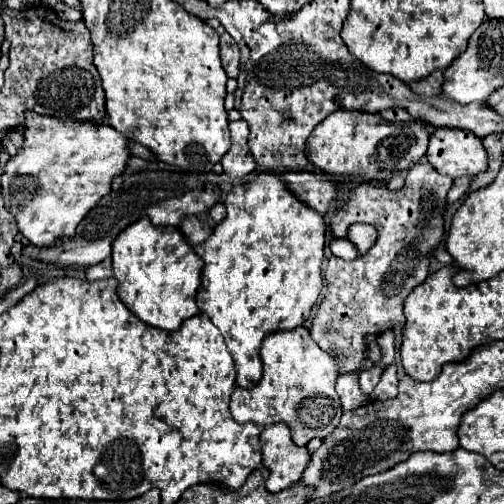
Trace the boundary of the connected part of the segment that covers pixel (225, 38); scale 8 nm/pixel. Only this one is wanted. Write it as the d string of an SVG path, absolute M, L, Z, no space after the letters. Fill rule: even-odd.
M222 34L220 36L220 56L222 56L222 64L224 70L230 78L238 78L240 72L240 50L238 44L234 42L234 38L230 34Z

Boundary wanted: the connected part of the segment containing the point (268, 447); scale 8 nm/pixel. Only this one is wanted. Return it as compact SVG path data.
M286 424L266 426L260 434L260 440L262 440L262 464L270 472L266 480L266 490L280 492L298 482L310 460L310 454L306 448L300 448L290 440L288 426Z

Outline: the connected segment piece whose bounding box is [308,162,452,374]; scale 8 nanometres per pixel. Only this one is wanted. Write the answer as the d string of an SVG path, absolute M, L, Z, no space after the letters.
M428 162L416 164L414 168L408 170L406 182L400 190L390 192L384 184L372 186L368 182L362 182L350 190L350 198L346 204L338 208L338 212L330 218L330 230L332 236L346 234L346 230L356 224L356 222L370 222L378 230L378 240L372 246L372 250L364 256L358 256L352 262L346 262L342 258L330 256L328 266L324 270L324 280L326 280L326 290L322 304L318 306L318 314L314 316L314 322L310 326L310 336L312 340L326 352L330 352L338 360L338 372L358 372L362 368L360 362L366 360L368 344L366 336L368 334L382 334L386 328L392 328L396 324L404 324L404 300L416 288L422 284L428 276L428 264L430 264L430 254L434 248L444 238L444 204L446 204L446 194L452 186L452 178L438 174Z

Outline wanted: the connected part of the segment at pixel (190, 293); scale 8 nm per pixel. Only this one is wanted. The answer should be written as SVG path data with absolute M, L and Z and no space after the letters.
M140 218L118 234L112 244L112 268L118 280L118 298L144 322L160 330L178 330L184 320L198 314L196 290L204 262L196 256L184 234L174 226L154 226Z

